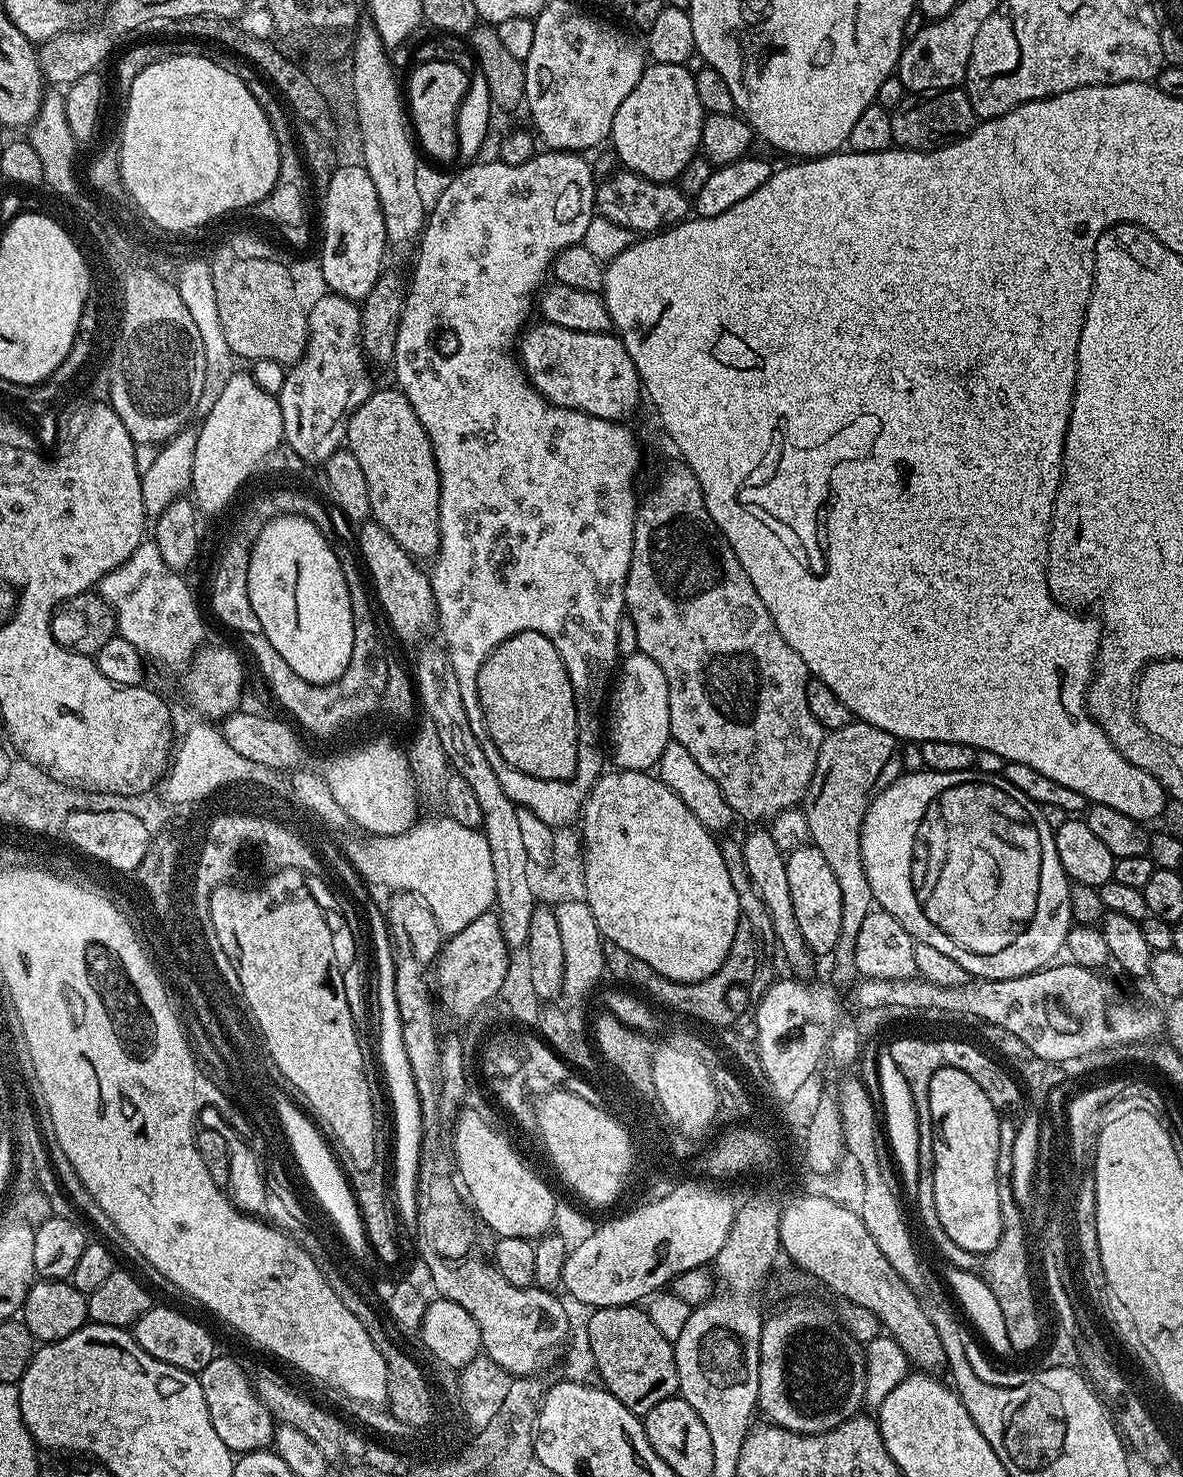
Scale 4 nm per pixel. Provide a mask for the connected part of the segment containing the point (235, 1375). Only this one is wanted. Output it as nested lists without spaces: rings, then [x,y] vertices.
[[[218,1354],[198,1373],[202,1394],[206,1398],[206,1410],[210,1410],[210,1422],[214,1422],[214,1430],[218,1430],[218,1438],[226,1442],[226,1446],[233,1454],[258,1452],[269,1447],[272,1440],[274,1421],[272,1415],[262,1406],[249,1373],[240,1369],[236,1360],[224,1354]]]

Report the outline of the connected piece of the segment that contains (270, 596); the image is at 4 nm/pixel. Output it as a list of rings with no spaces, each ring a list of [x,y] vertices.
[[[280,516],[269,521],[267,526],[259,534],[257,541],[254,542],[252,553],[250,554],[250,570],[248,571],[248,593],[250,594],[250,606],[254,606],[254,614],[258,614],[258,622],[260,623],[260,632],[266,638],[270,638],[271,645],[274,650],[282,654],[282,658],[286,660],[287,665],[299,678],[304,678],[306,682],[316,684],[328,684],[334,682],[338,678],[342,678],[343,671],[346,670],[347,664],[350,662],[351,651],[354,650],[355,628],[353,615],[351,614],[350,591],[346,586],[346,574],[342,574],[342,566],[336,557],[336,550],[333,541],[322,534],[322,530],[318,530],[318,526],[314,526],[314,522],[310,522],[304,516]]]

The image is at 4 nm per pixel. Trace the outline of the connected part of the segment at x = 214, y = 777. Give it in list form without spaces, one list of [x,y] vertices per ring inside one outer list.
[[[208,722],[200,723],[204,724],[190,725],[188,733],[181,740],[179,737],[179,763],[176,764],[172,780],[168,783],[169,796],[173,800],[177,800],[180,796],[195,797],[209,792],[209,789],[219,793],[223,789],[223,784],[243,785],[245,782],[251,782],[255,785],[259,781],[273,781],[277,778],[277,773],[273,769],[262,766],[258,762],[250,762],[250,758],[242,758],[242,754],[238,754],[238,750],[234,750],[226,742],[219,727]]]

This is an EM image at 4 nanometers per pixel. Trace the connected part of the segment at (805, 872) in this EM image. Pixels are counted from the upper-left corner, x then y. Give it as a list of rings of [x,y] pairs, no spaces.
[[[804,842],[801,848],[796,848],[791,853],[790,851],[786,856],[786,878],[790,878],[790,898],[794,902],[794,918],[798,918],[798,930],[802,930],[802,938],[806,942],[809,953],[820,956],[835,953],[836,943],[842,934],[842,890],[838,890],[838,878],[834,878],[834,870],[830,870],[830,866],[826,862],[826,857],[822,854],[822,850],[818,850],[812,843]]]

